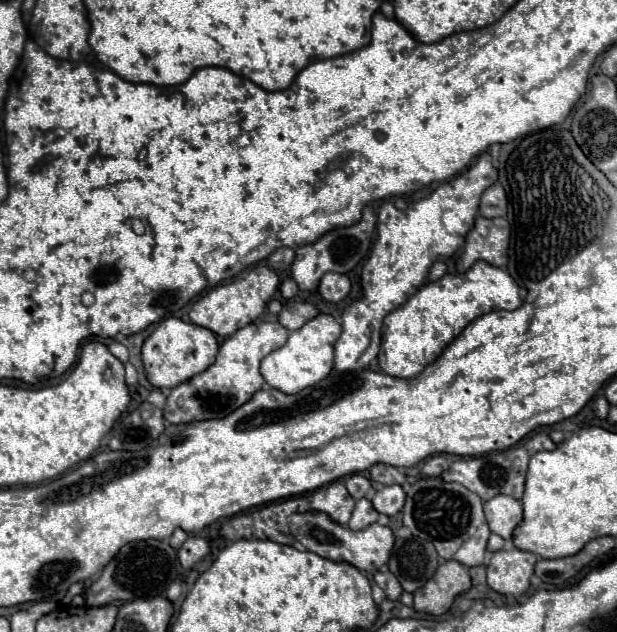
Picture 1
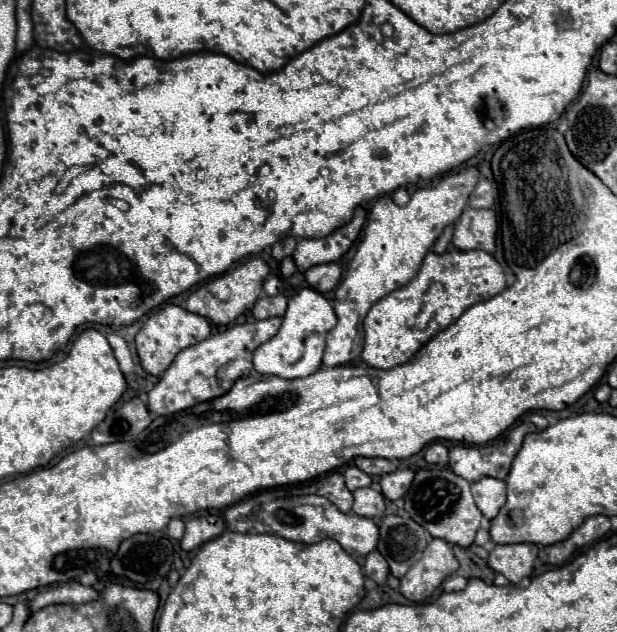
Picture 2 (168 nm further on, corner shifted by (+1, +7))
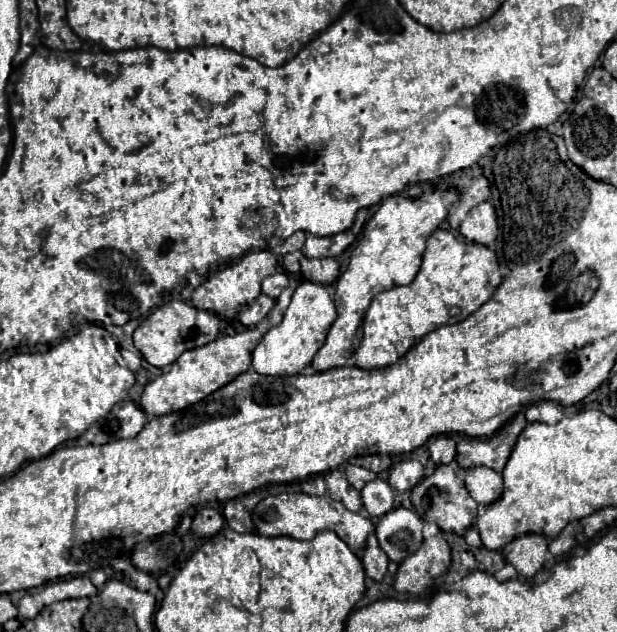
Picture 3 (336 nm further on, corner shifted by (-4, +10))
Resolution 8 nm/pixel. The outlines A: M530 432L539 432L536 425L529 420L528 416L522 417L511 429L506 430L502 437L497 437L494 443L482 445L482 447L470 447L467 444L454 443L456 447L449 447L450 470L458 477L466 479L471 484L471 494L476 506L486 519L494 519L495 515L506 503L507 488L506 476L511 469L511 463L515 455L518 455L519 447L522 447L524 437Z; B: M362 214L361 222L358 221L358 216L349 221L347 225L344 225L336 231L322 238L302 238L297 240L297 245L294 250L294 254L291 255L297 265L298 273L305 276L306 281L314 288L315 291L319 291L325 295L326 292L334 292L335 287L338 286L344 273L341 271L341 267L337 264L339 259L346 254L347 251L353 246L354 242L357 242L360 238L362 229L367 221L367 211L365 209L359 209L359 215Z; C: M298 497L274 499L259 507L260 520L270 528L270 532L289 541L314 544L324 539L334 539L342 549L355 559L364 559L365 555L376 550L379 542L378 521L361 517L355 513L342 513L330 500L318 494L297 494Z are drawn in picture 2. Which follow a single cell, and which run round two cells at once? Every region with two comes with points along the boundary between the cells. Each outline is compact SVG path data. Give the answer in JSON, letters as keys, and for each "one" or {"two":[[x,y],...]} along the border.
{"A":{"two":[[504,480],[494,476],[483,475],[471,484]]},"B":{"two":[[336,262],[314,264],[301,273]]},"C":"one"}

